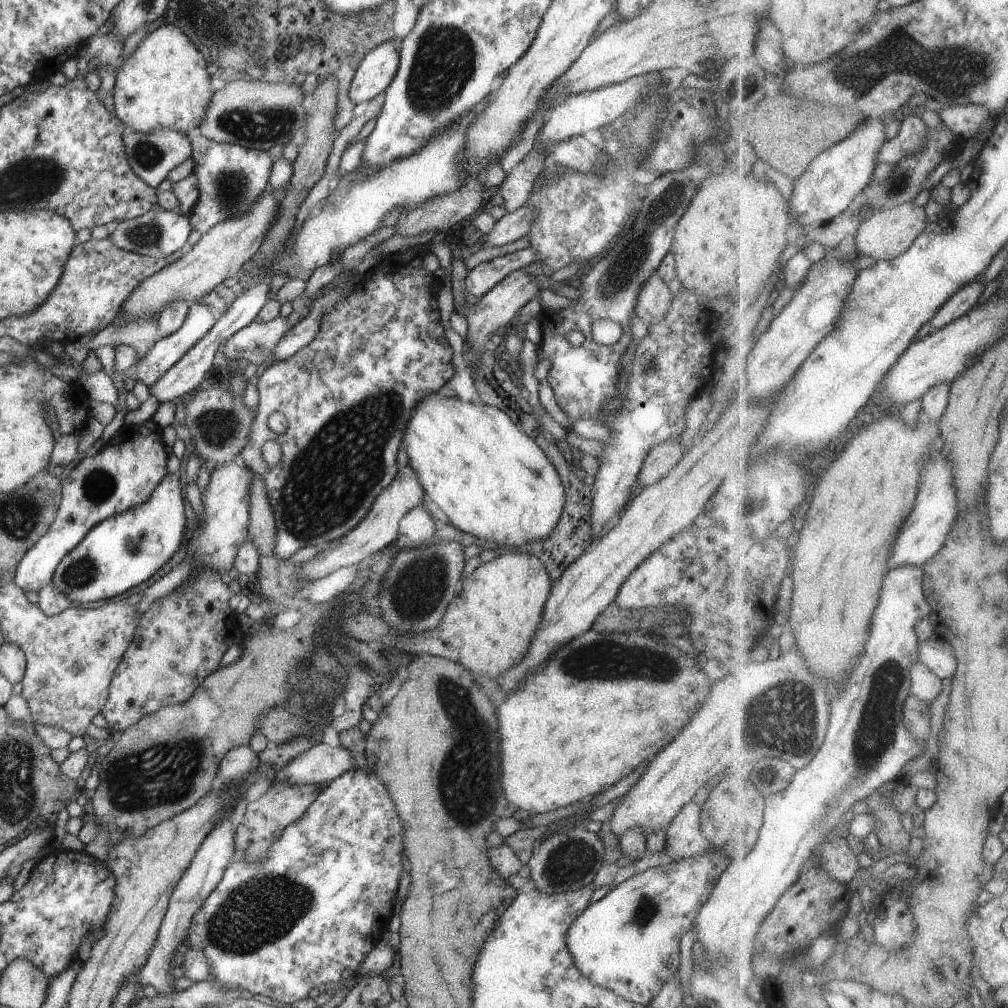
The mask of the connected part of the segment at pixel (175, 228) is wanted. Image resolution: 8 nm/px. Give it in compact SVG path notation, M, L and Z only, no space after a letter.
M157 205L152 206L146 214L137 218L124 220L116 226L116 230L107 238L110 238L118 248L136 252L141 256L154 259L166 258L177 255L179 251L187 249L187 241L191 233L191 226L187 214L160 210Z

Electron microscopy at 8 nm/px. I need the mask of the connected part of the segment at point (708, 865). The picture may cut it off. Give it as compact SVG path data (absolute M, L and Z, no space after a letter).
M711 851L650 868L614 886L602 900L590 904L566 932L566 946L576 968L594 984L616 992L628 1001L649 1005L662 991L664 984L679 972L682 937L692 930L698 912L710 898L720 874L730 864L728 856Z

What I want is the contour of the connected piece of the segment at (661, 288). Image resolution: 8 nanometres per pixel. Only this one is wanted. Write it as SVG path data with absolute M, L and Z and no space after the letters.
M654 272L648 280L644 280L644 286L636 298L636 316L647 326L658 324L666 318L672 295L668 284Z

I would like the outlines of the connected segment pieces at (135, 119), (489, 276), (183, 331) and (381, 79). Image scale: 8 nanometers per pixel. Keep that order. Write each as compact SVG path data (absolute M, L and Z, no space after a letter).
M160 25L144 39L130 57L115 63L117 74L113 90L114 115L128 129L137 132L150 133L156 128L170 128L189 135L192 130L202 124L208 110L208 102L212 94L215 94L204 56L184 36L184 32L180 32L174 26Z
M530 247L500 256L500 258L493 258L488 262L482 262L468 272L464 280L465 292L480 298L512 272L536 262L536 250Z
M205 302L190 305L186 321L172 336L156 342L138 363L133 367L132 374L144 385L152 386L158 378L162 378L170 368L206 335L214 326L216 318Z
M384 42L364 56L348 92L352 103L369 102L388 89L400 66L400 56L393 43Z

